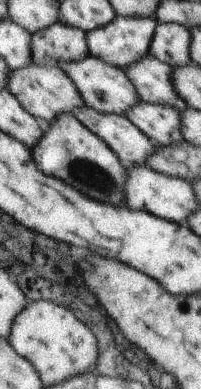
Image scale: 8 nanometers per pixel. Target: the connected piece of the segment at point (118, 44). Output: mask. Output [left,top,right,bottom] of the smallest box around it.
[88,16,159,69]

